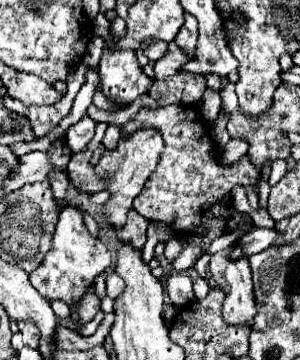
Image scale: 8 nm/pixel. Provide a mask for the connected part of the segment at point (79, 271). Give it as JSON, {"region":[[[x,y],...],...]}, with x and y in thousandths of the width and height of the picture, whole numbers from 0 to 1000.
{"region":[[[217,575],[203,586],[190,642],[177,658],[177,686],[157,703],[157,719],[143,725],[137,747],[117,747],[117,758],[97,764],[123,808],[170,836],[203,831],[223,847],[257,847],[277,814],[290,814],[290,803],[310,792],[317,769],[337,764],[370,736],[363,692],[290,642],[277,597],[283,586],[257,575]]]}

